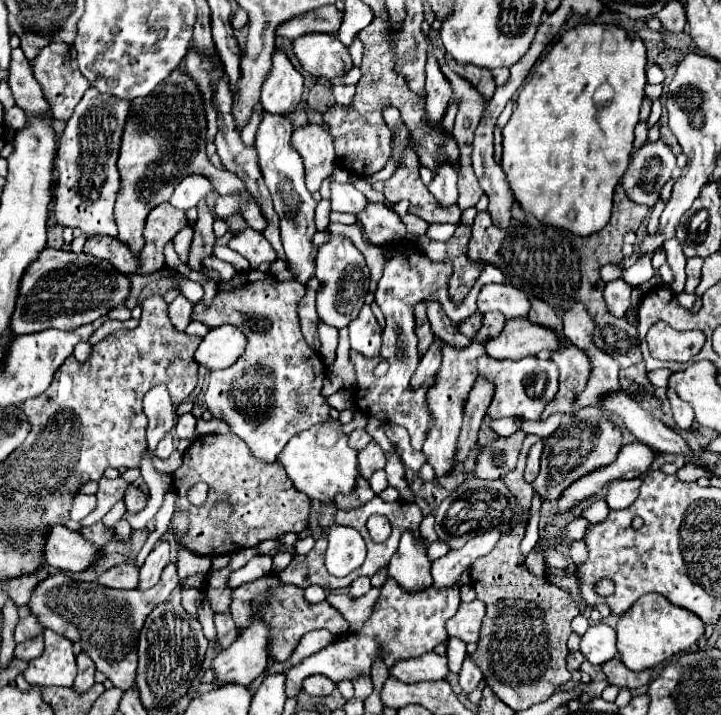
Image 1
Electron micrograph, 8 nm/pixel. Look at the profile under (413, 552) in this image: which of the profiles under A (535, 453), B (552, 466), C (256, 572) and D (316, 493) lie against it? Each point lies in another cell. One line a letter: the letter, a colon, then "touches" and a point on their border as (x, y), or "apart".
A: apart
B: apart
C: apart
D: apart

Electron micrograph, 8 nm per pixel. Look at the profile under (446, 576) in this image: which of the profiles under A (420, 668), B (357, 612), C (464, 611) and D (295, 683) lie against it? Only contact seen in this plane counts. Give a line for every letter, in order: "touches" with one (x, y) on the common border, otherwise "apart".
A: apart
B: apart
C: apart
D: touches (443, 588)

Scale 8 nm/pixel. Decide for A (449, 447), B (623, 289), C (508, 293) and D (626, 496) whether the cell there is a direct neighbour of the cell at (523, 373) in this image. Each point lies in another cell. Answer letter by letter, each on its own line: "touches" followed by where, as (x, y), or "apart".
A: touches (476, 363)
B: apart
C: apart
D: apart

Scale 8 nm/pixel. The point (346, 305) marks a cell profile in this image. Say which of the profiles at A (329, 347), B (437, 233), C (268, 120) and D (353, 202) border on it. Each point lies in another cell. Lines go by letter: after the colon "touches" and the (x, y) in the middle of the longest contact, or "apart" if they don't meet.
A: touches (329, 324)
B: apart
C: touches (312, 261)
D: apart

